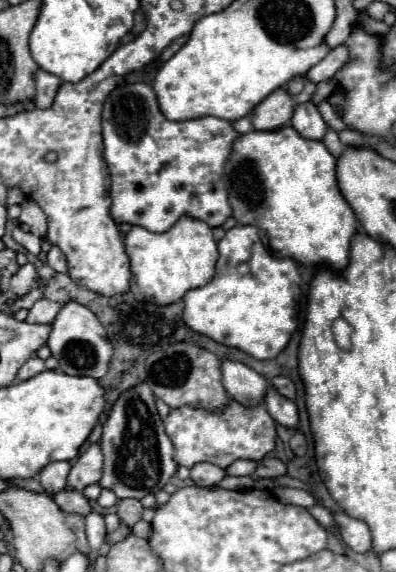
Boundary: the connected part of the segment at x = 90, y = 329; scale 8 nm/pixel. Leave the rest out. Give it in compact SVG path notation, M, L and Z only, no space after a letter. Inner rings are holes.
M69 302L61 308L61 312L57 314L57 318L51 326L53 326L53 330L47 340L47 346L51 348L53 358L57 358L61 372L65 372L69 376L89 376L95 380L99 380L107 374L109 360L113 356L113 346L107 340L105 328L101 326L97 316L89 308L81 306L79 302Z

